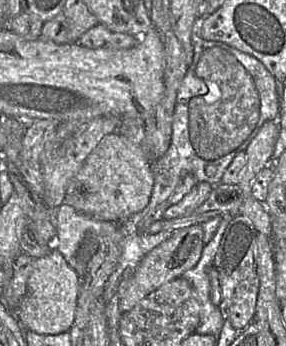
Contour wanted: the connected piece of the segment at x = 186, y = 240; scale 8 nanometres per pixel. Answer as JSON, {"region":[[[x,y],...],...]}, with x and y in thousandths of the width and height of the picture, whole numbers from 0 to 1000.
{"region":[[[682,647],[643,656],[601,676],[594,688],[521,725],[490,754],[465,795],[444,815],[444,835],[416,870],[423,910],[455,899],[490,867],[577,818],[636,803],[636,792],[678,772],[696,754],[710,702],[703,650]]]}

